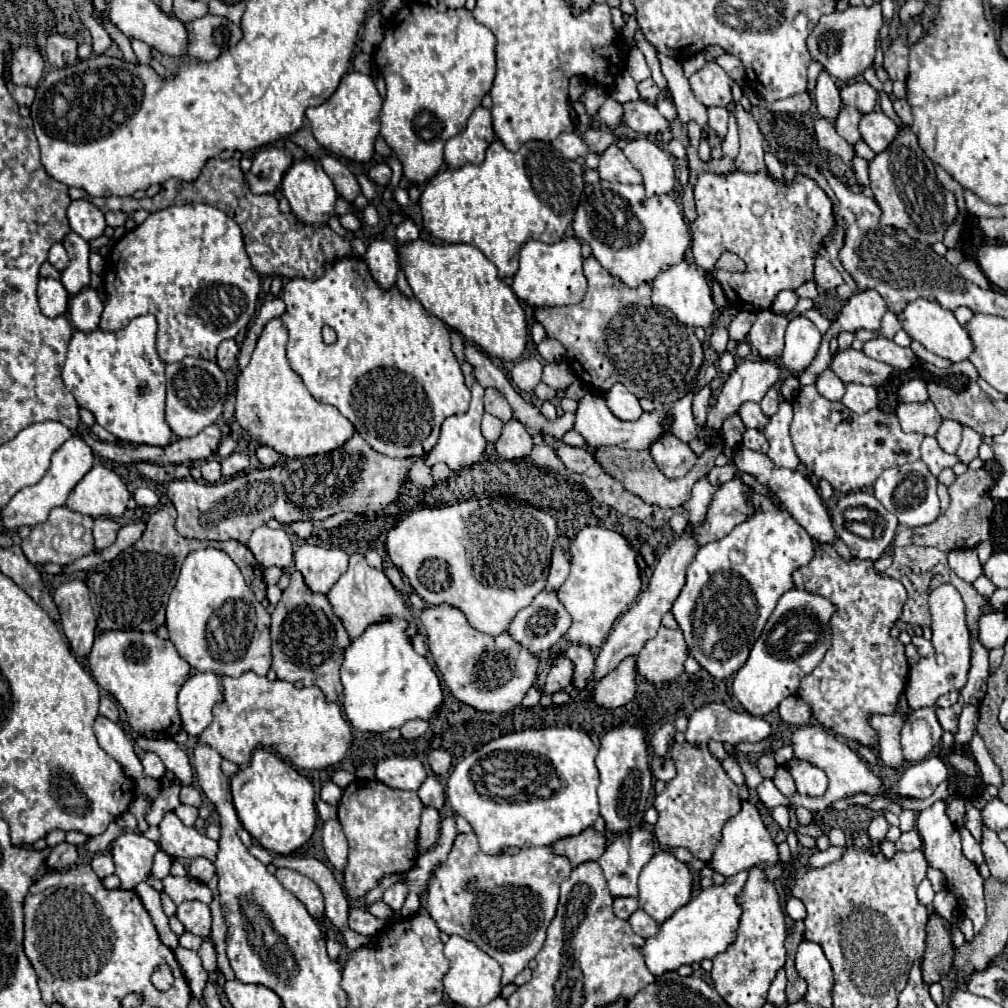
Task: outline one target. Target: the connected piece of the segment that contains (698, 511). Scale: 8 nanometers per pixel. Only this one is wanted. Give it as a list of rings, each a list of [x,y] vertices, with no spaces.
[[[703,476],[701,480],[695,482],[695,486],[691,490],[691,500],[689,500],[689,516],[687,516],[689,526],[701,524],[705,520],[705,514],[715,496],[715,490],[717,490],[717,486],[713,486],[707,480],[707,476]]]

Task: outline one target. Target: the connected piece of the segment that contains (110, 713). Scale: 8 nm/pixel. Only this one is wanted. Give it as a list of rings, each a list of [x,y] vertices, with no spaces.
[[[103,694],[103,696],[101,696],[99,716],[105,716],[105,718],[109,718],[109,720],[113,720],[113,722],[117,722],[117,720],[119,720],[119,710],[117,710],[115,702],[113,702],[107,694]]]

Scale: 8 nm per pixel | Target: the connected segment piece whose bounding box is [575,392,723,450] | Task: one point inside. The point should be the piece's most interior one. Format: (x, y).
(595, 421)

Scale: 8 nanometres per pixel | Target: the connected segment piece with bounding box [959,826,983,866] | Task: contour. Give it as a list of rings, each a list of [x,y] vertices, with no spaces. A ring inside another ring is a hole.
[[[959,826],[959,830],[961,830],[961,844],[963,844],[963,854],[971,860],[971,862],[975,862],[977,866],[983,862],[983,854],[981,854],[981,846],[979,846],[979,842],[971,836],[971,832],[965,828],[965,826]]]

